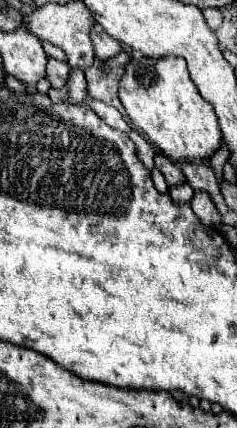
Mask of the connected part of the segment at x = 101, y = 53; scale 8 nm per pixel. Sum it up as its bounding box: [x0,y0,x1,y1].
[91,23,123,59]

